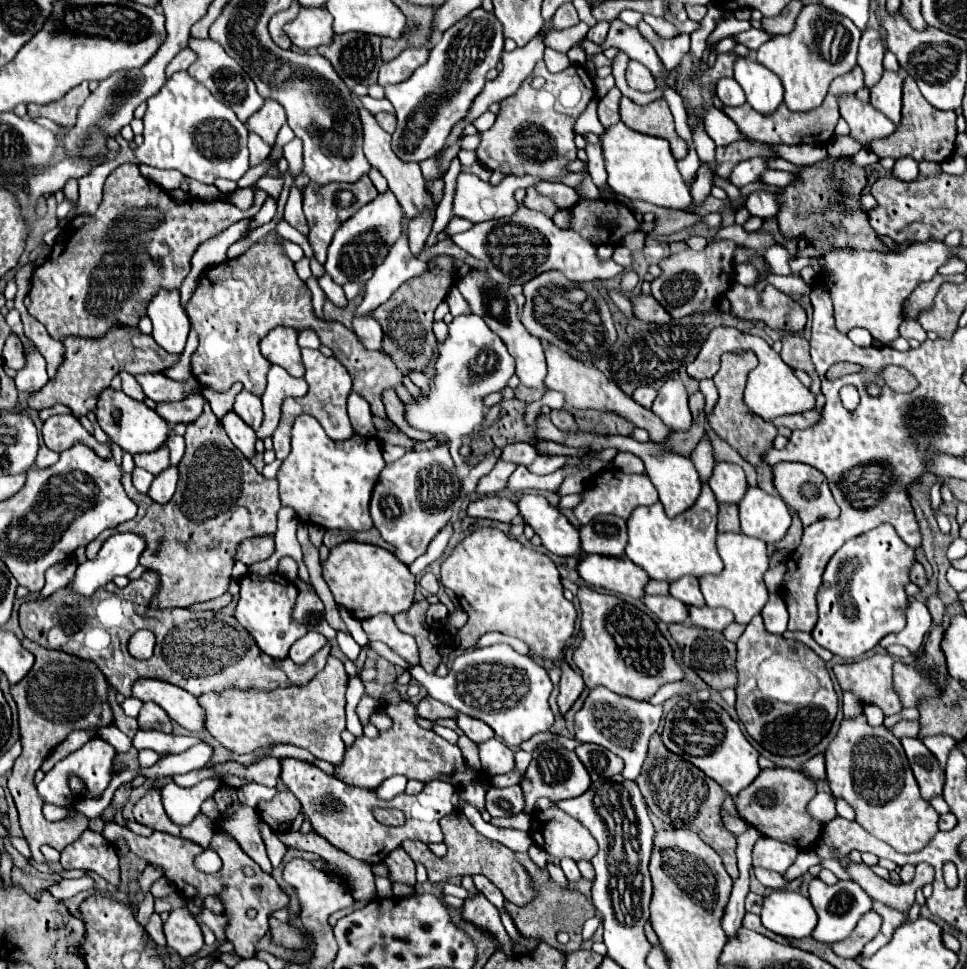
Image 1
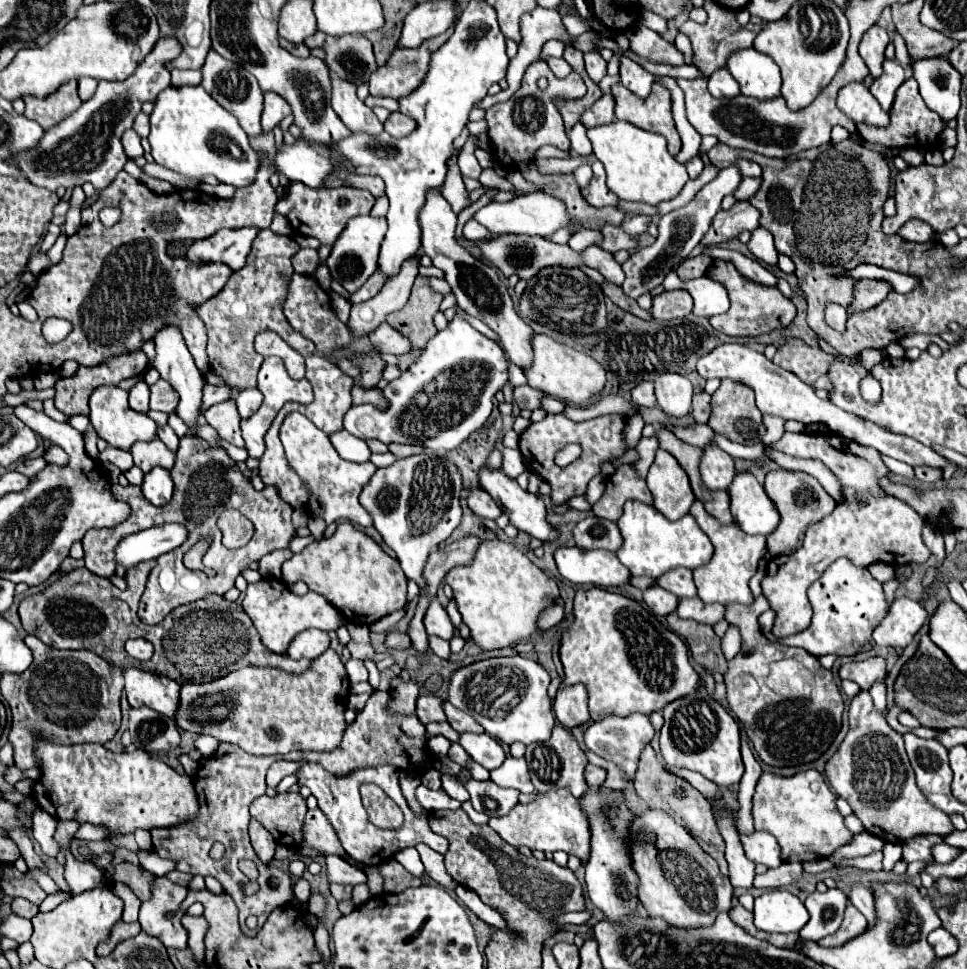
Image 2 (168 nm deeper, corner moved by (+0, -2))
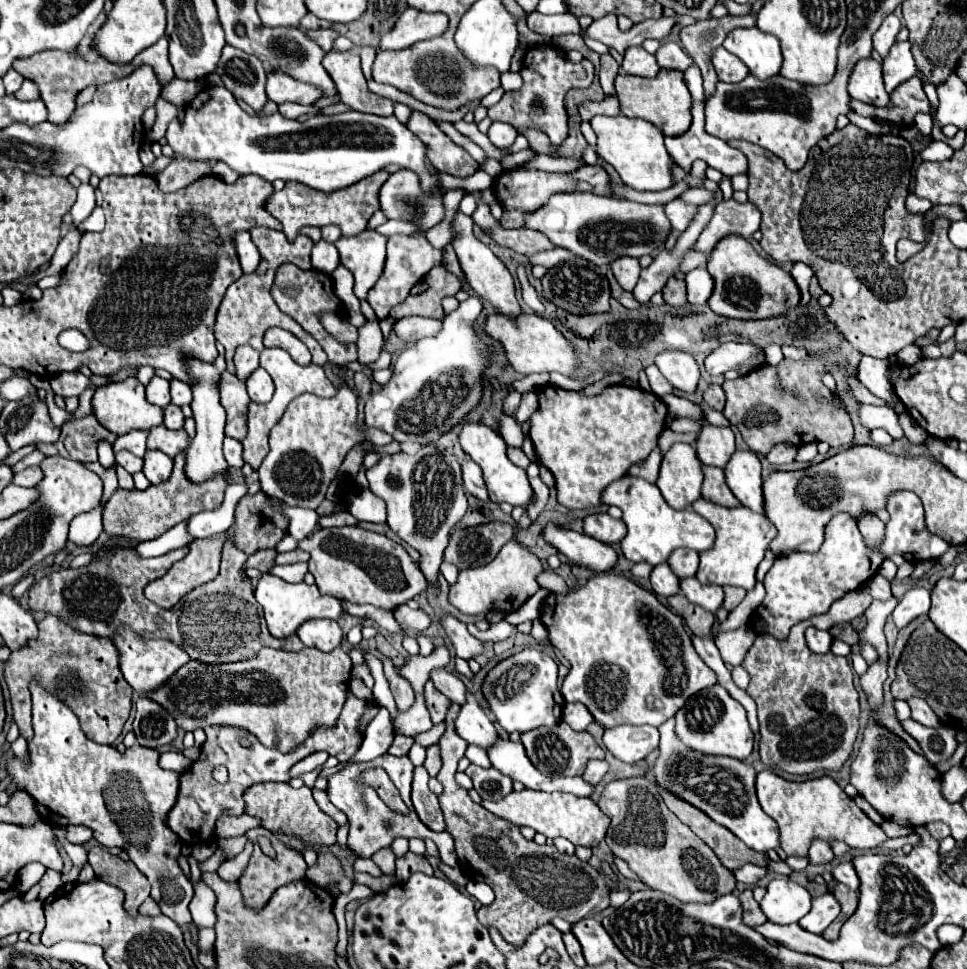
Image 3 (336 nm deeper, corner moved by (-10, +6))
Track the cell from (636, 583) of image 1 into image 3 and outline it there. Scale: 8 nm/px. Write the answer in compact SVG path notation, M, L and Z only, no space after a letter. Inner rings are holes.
M548 524L544 528L544 538L574 564L598 574L612 570L620 558L612 546L590 538L588 534L566 530L556 524Z

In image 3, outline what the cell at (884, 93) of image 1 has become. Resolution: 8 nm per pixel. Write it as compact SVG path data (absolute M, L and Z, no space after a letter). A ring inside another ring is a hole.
M896 42L890 54L884 58L884 84L886 92L892 92L896 86L906 82L916 74L916 62L910 52L910 42Z

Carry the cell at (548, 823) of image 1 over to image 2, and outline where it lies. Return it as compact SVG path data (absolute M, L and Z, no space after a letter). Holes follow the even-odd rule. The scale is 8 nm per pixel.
M558 790L542 792L528 804L518 804L510 810L508 816L502 818L490 818L488 826L500 834L500 838L512 846L528 846L536 848L540 852L556 852L564 850L566 854L572 854L580 858L582 862L588 860L590 854L590 830L588 830L588 818L584 818L584 810L580 810L580 802L570 802L572 794L562 794Z

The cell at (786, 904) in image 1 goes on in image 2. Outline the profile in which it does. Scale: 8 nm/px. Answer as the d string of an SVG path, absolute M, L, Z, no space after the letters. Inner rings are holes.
M768 890L754 900L754 926L764 932L796 932L808 922L810 914L798 896L788 890Z

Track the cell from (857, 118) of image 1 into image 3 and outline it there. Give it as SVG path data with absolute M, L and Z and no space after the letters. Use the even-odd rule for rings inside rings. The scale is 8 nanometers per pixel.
M874 58L860 60L850 74L848 94L854 100L860 100L860 102L872 104L872 106L890 104L890 94L884 90L884 82L882 82L880 62L876 62Z

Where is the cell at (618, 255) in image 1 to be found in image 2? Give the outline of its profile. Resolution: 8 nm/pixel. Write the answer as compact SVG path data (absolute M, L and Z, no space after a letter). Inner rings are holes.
M728 166L728 168L720 170L718 176L712 182L708 182L696 194L696 198L692 198L692 202L688 202L686 206L682 206L678 210L672 210L670 214L664 214L660 218L660 236L656 238L656 242L650 248L636 250L630 256L630 260L622 264L624 274L626 274L626 280L622 284L624 294L630 296L630 298L638 298L638 296L654 290L656 286L660 286L662 280L664 280L664 276L672 268L676 268L682 260L686 260L690 256L690 252L698 246L698 242L702 240L702 236L708 232L714 214L720 210L722 198L728 196L728 194L734 194L734 190L740 184L740 180L742 180L742 176L740 176L738 168L736 166Z

